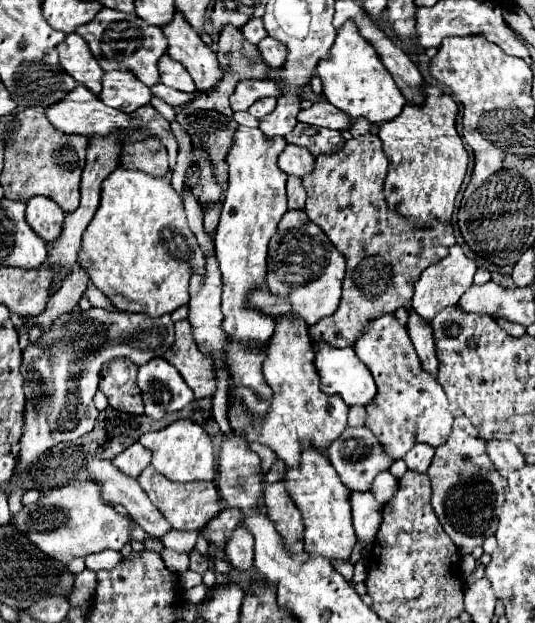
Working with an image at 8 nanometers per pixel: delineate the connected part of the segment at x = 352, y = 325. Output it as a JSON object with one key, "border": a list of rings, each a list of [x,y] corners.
{"border":[[[363,118],[351,128],[351,138],[337,154],[317,156],[313,172],[303,178],[307,190],[305,214],[315,222],[335,248],[347,258],[341,306],[329,318],[309,328],[311,338],[321,338],[331,346],[351,346],[365,330],[369,318],[393,314],[413,296],[413,282],[421,272],[439,262],[455,244],[451,222],[433,222],[431,228],[417,228],[405,216],[387,206],[383,184],[389,158],[383,154],[379,136],[369,134],[371,122]]]}

